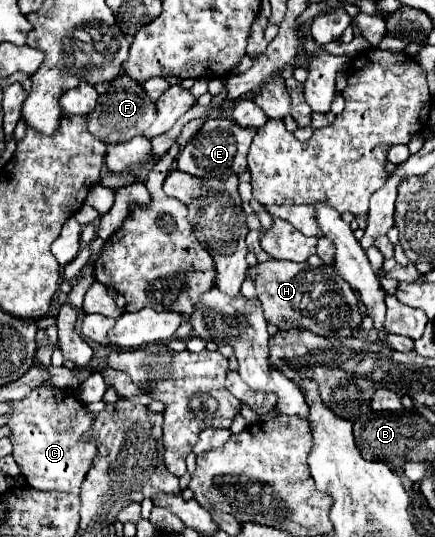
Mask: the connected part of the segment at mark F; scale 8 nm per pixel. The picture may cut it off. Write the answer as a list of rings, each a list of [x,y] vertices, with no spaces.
[[[119,76],[111,82],[109,92],[101,94],[97,100],[97,106],[91,114],[87,114],[87,128],[105,144],[119,144],[127,142],[139,134],[143,134],[155,120],[155,104],[141,92],[139,82],[131,80],[129,76]]]

